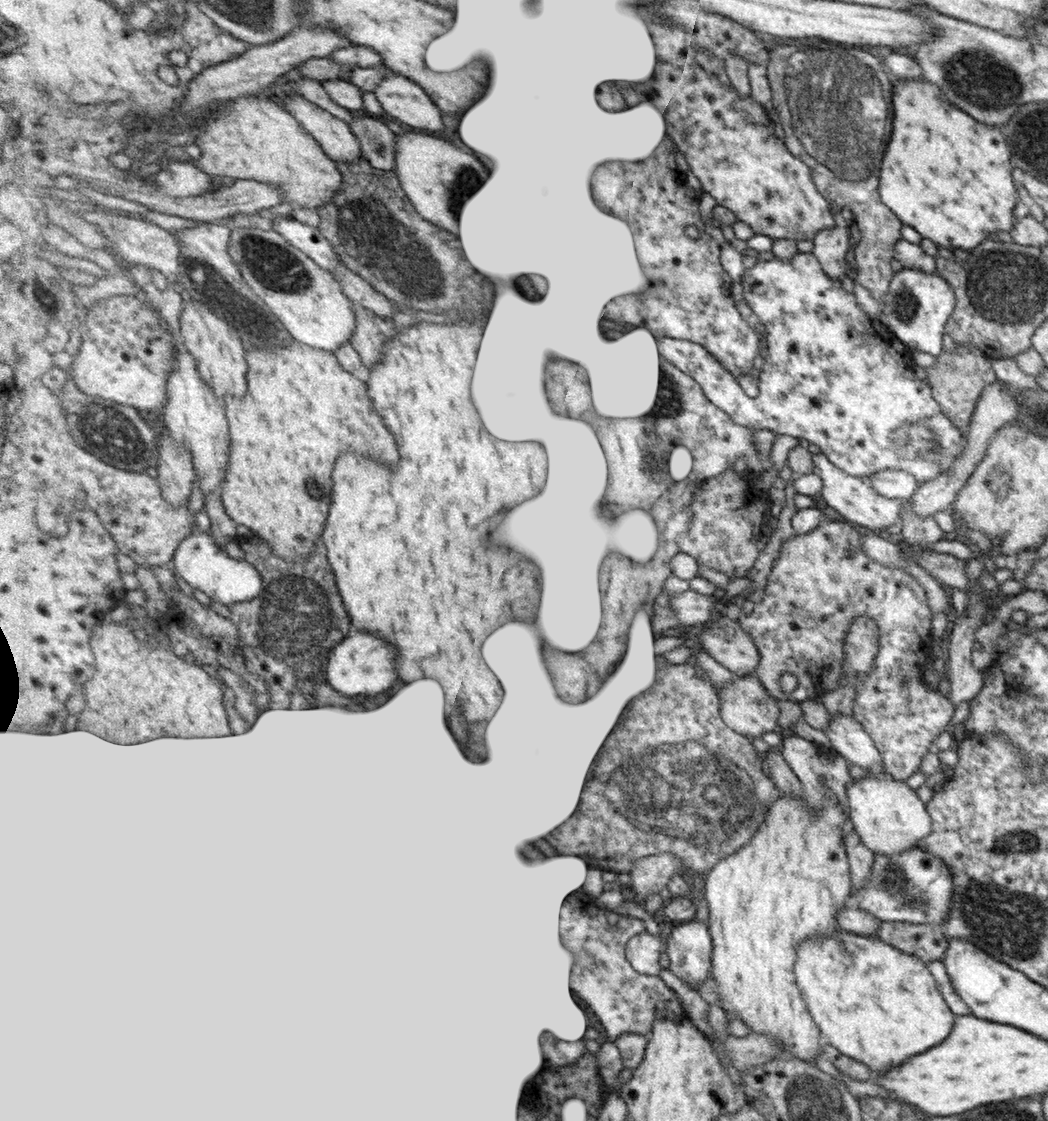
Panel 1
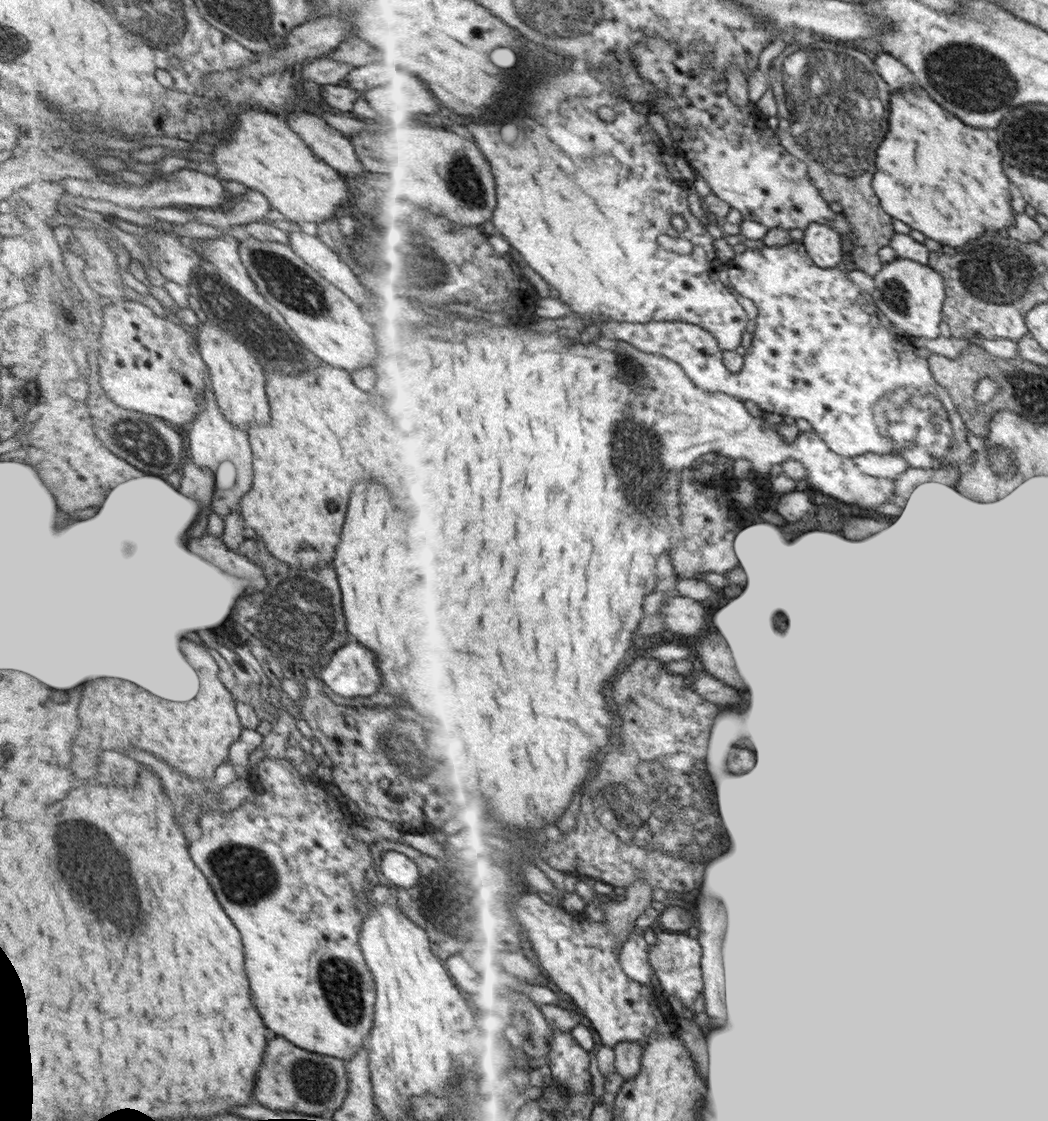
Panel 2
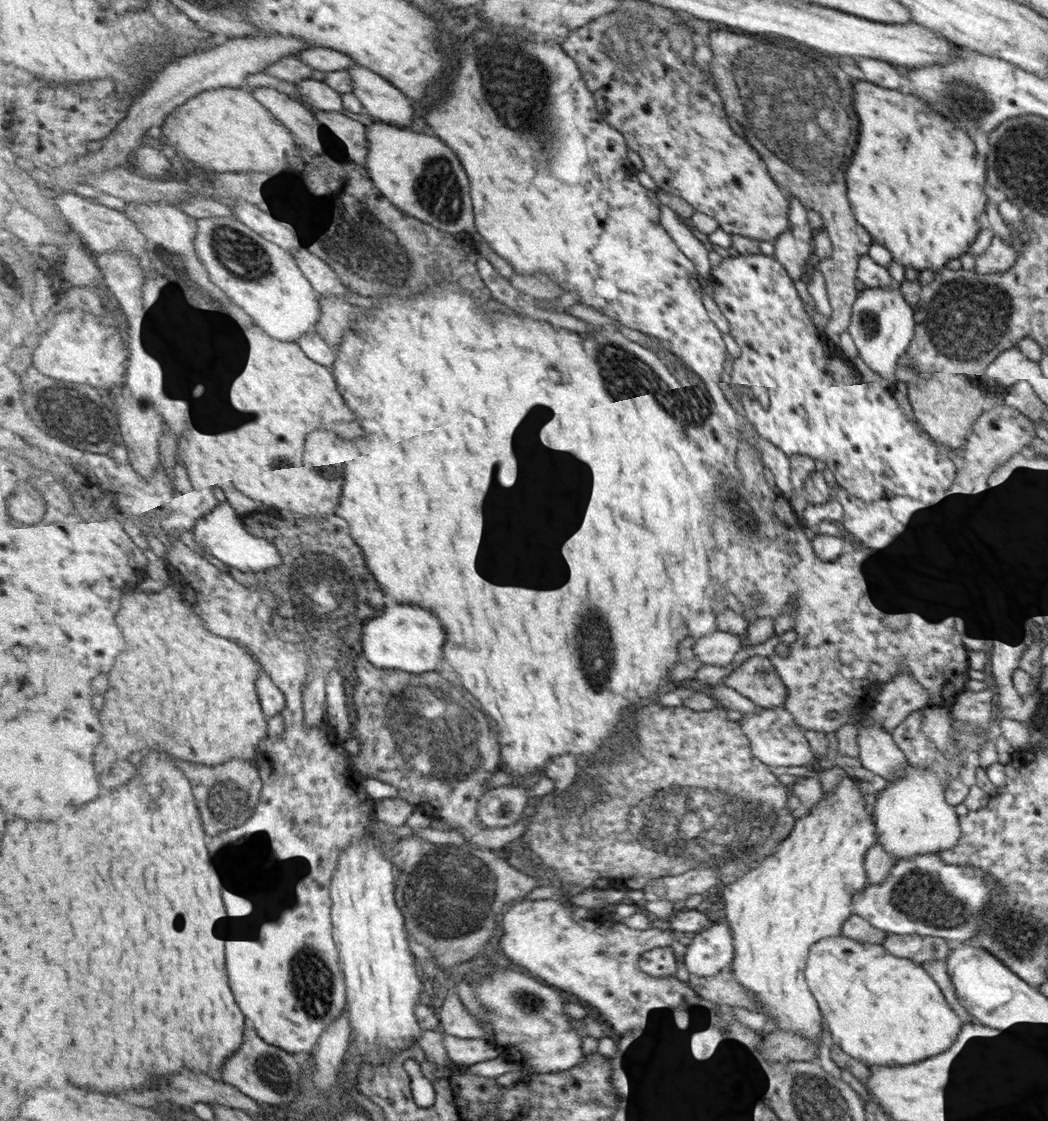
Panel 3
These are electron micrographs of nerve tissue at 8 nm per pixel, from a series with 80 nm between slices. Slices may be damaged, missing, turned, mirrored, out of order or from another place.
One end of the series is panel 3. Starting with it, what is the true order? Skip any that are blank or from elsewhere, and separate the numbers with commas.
3, 1, 2

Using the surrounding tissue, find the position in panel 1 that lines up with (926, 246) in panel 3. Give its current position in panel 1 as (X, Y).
(960, 220)

